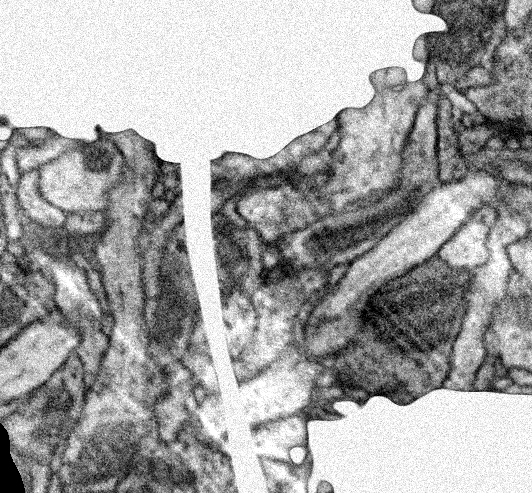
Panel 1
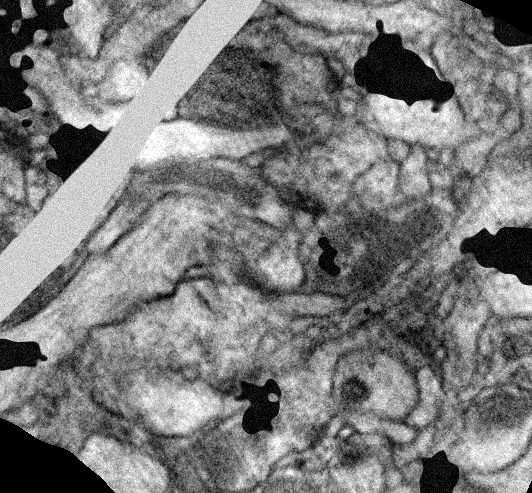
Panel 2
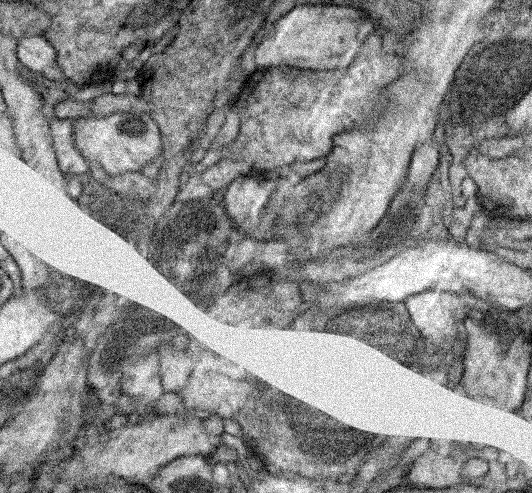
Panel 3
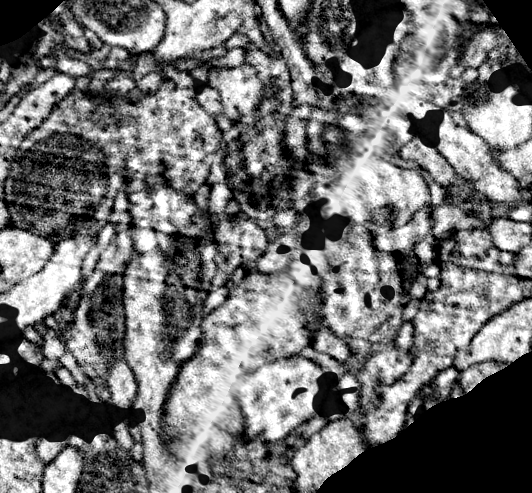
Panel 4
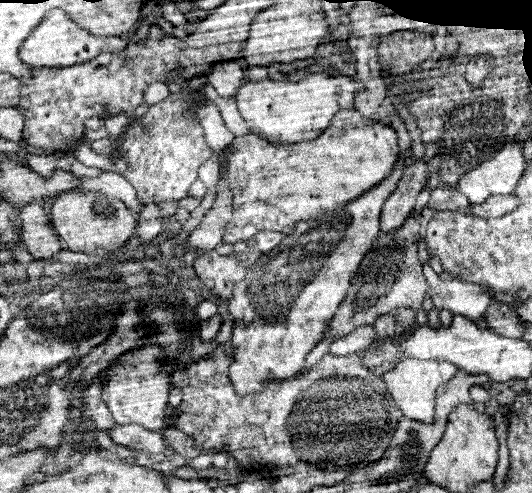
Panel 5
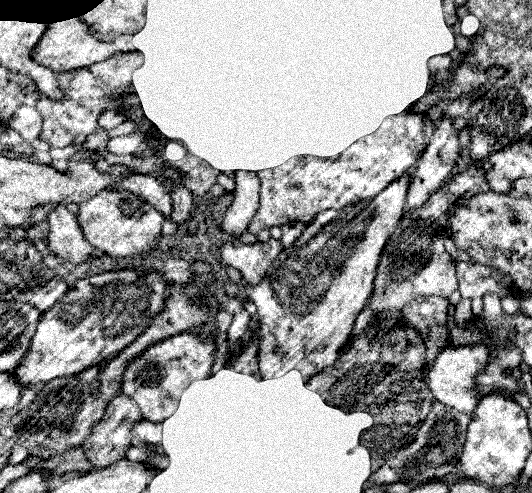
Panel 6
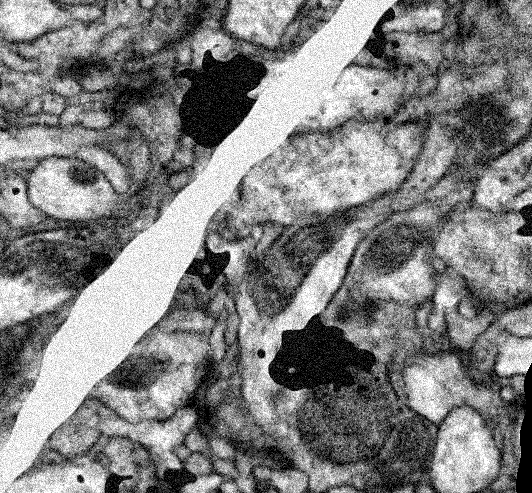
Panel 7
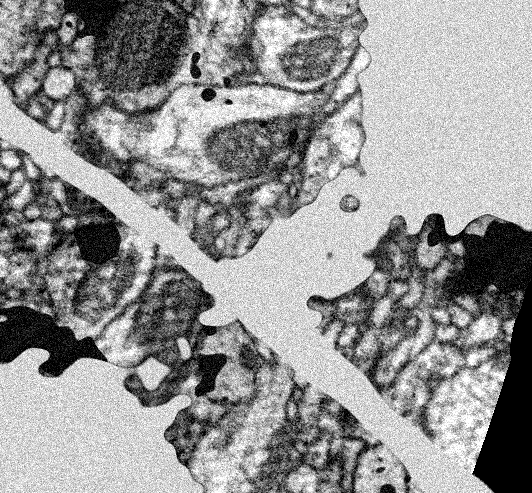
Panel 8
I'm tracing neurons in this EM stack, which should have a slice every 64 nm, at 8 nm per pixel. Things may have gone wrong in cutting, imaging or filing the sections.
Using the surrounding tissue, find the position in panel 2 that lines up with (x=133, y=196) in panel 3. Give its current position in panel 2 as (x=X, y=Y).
(x=388, y=325)

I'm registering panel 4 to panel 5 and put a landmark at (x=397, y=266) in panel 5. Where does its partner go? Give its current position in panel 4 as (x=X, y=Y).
(x=94, y=346)

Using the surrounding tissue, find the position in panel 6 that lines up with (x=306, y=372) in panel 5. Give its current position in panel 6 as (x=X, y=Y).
(x=336, y=361)

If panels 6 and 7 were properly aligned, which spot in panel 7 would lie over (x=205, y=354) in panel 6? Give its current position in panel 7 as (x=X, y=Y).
(x=189, y=358)

